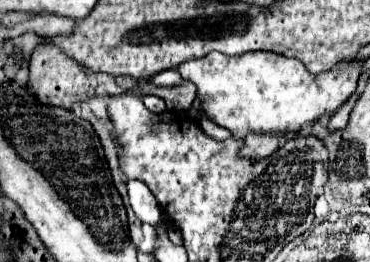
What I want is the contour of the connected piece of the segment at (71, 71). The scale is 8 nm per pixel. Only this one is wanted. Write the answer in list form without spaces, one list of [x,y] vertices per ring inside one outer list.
[[[39,37],[37,47],[33,49],[33,55],[29,59],[29,89],[31,93],[41,101],[57,107],[71,109],[73,101],[85,101],[95,95],[119,95],[121,89],[113,83],[113,79],[107,73],[95,73],[89,67],[83,67],[83,63],[75,63],[61,47],[51,43],[45,37]]]

